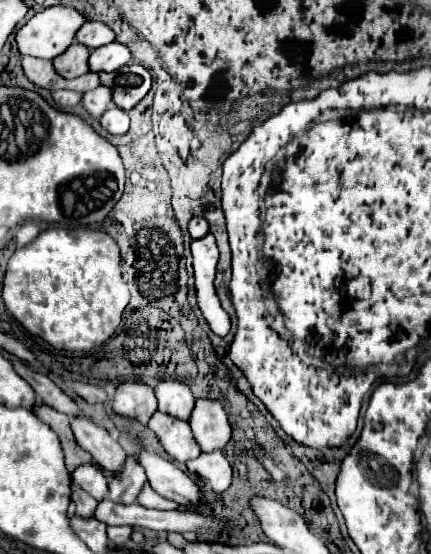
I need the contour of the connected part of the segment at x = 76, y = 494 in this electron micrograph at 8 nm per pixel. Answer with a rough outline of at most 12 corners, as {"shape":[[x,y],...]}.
{"shape":[[71,480],[77,516],[93,518],[97,500]]}

